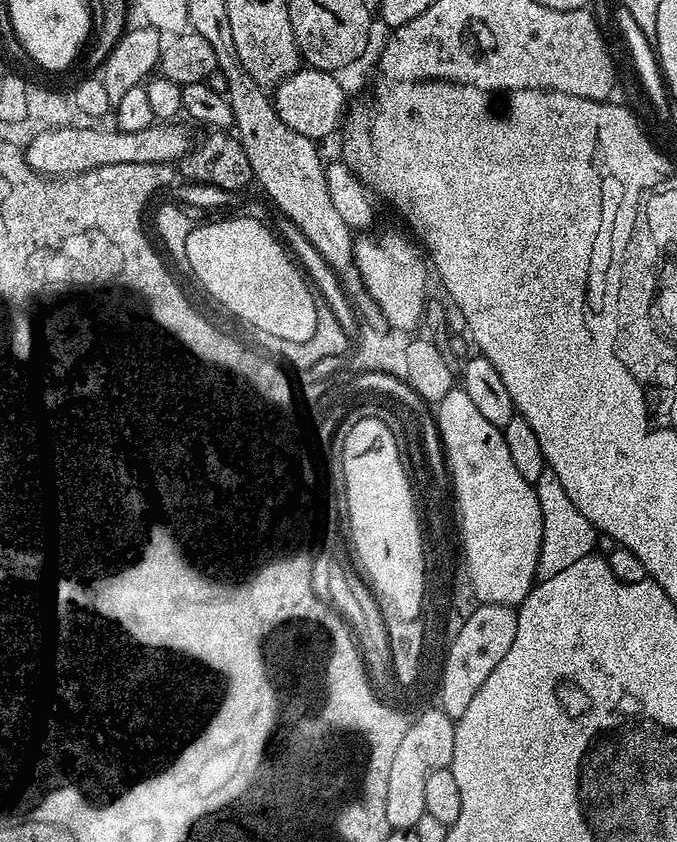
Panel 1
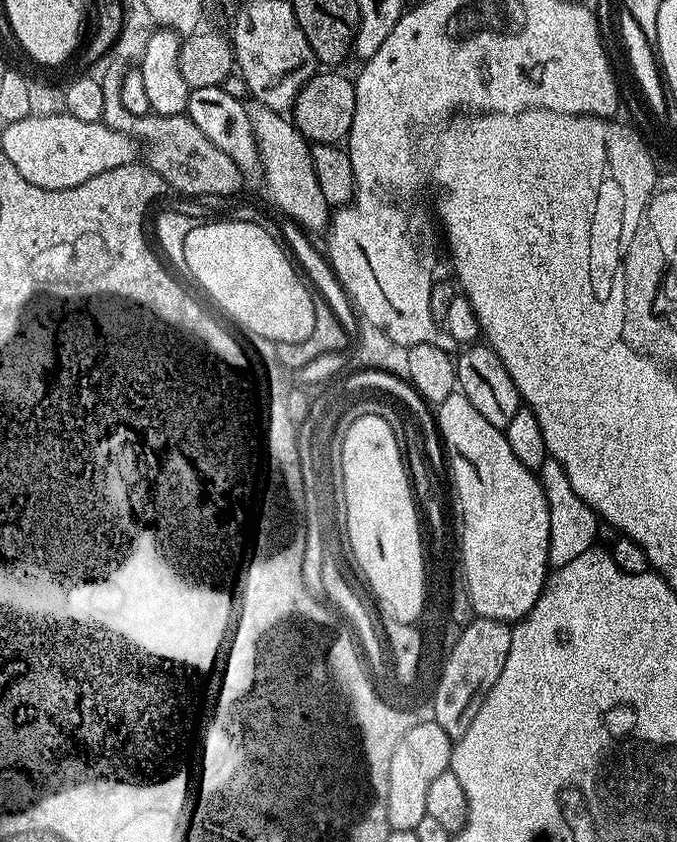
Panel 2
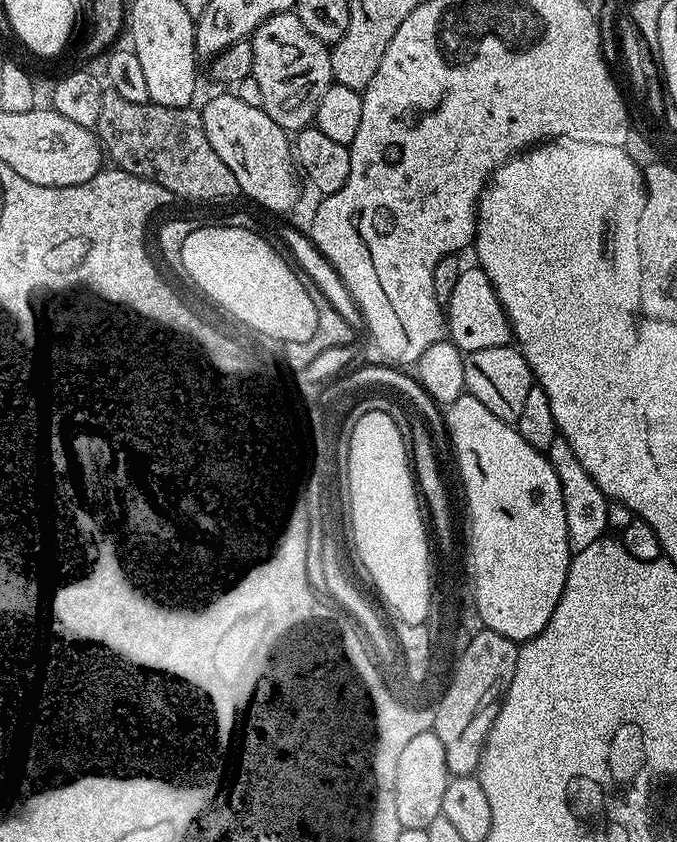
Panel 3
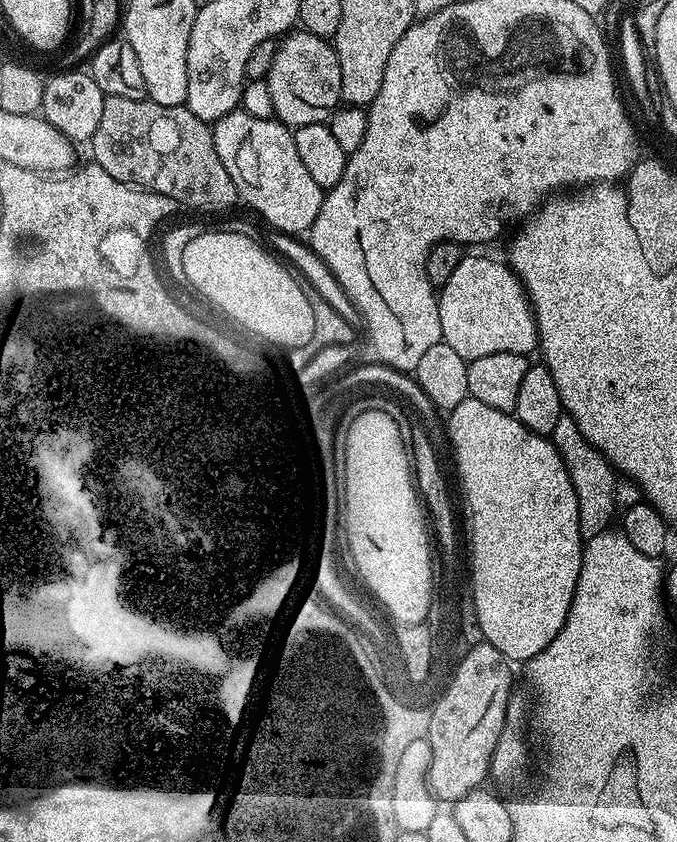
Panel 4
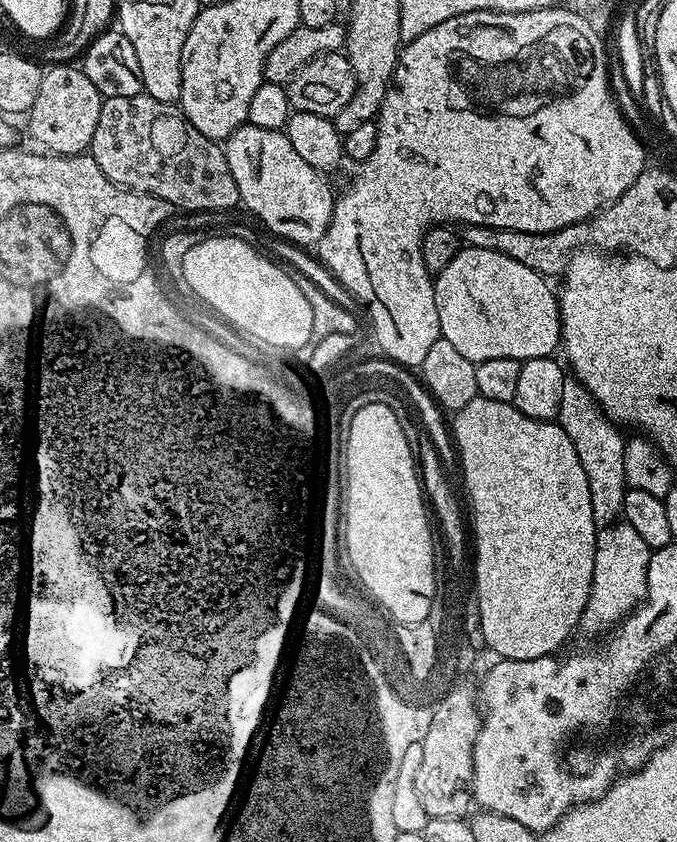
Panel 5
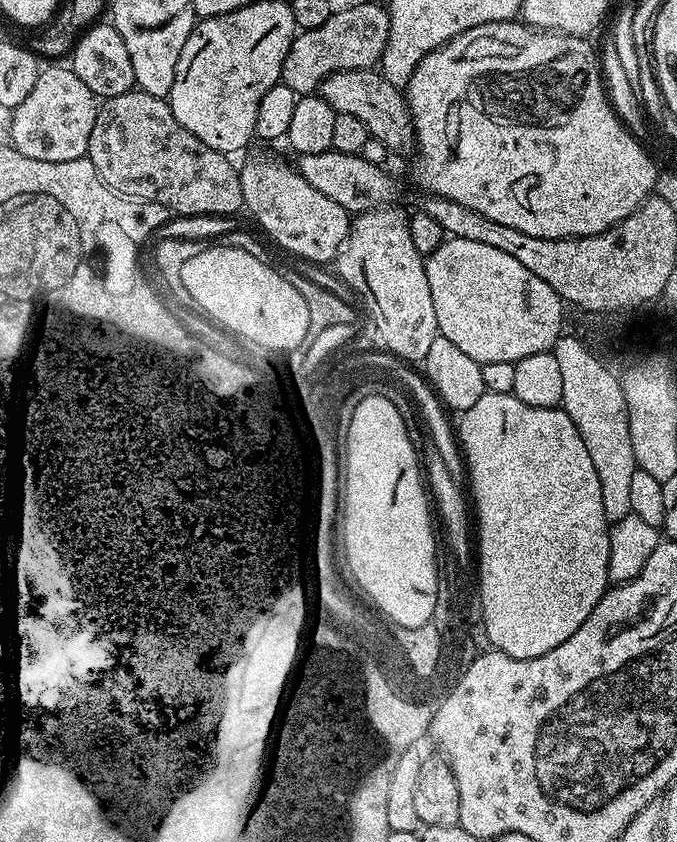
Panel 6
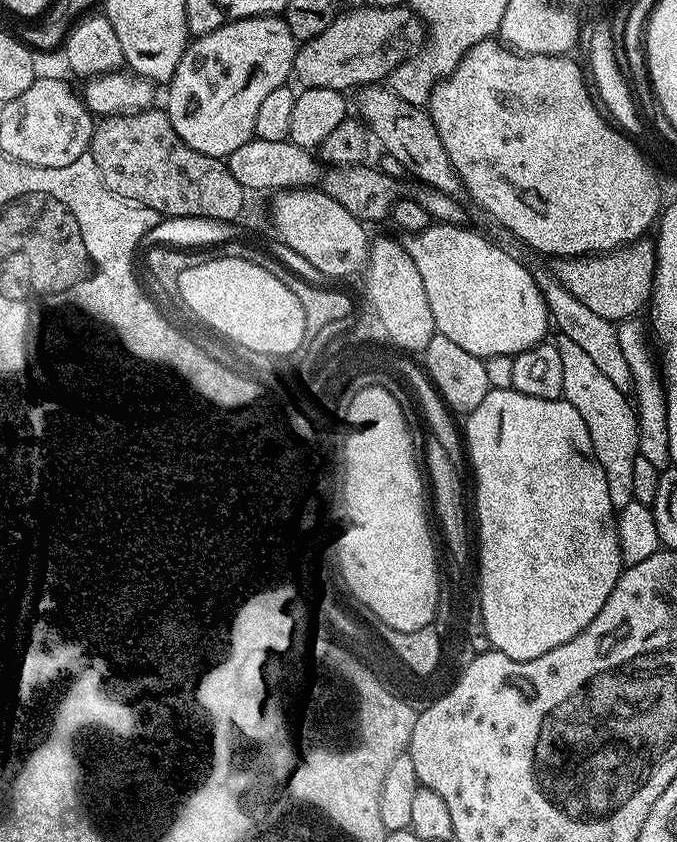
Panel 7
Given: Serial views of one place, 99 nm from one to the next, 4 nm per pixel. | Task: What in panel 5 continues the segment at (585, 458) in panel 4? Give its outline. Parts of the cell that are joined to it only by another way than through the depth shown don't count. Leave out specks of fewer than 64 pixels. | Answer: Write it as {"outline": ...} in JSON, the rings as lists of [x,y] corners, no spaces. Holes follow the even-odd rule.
{"outline":[[[575,378],[565,379],[562,386],[562,406],[558,423],[566,434],[570,434],[570,442],[574,442],[574,450],[578,450],[578,462],[582,462],[582,470],[586,470],[586,482],[590,482],[590,506],[594,506],[594,522],[597,529],[607,528],[621,519],[624,510],[624,493],[628,488],[626,474],[623,473],[623,452],[625,437],[620,437],[621,429],[613,424],[588,391]]]}

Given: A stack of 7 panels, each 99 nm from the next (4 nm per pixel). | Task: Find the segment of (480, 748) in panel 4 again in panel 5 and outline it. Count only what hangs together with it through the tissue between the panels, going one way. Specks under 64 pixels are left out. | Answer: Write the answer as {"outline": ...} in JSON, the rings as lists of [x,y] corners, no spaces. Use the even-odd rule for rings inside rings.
{"outline":[[[457,687],[451,691],[439,708],[431,711],[430,726],[426,730],[422,746],[422,766],[418,766],[418,778],[414,778],[414,790],[418,790],[418,802],[422,802],[422,810],[426,810],[429,818],[454,818],[455,820],[469,815],[468,807],[473,807],[472,775],[474,774],[474,742],[480,733],[482,712],[478,700],[466,689]]]}

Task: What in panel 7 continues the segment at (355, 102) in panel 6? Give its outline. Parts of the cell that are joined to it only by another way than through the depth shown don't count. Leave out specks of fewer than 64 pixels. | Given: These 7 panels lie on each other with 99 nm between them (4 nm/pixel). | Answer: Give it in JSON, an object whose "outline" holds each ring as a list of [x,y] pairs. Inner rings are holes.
{"outline":[[[365,86],[359,89],[360,97],[356,104],[360,107],[359,119],[366,125],[369,133],[381,144],[383,151],[398,158],[412,177],[417,176],[421,185],[437,188],[457,198],[465,195],[464,183],[457,176],[450,158],[446,154],[446,146],[442,146],[442,138],[438,138],[438,130],[432,117],[423,107],[400,100],[387,86]]]}

